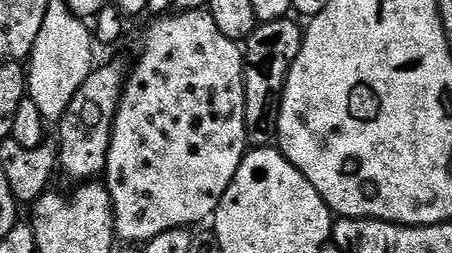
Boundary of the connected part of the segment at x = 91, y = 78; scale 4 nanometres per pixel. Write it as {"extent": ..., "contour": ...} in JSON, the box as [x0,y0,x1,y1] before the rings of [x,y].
{"extent":[57,64,127,183],"contour":[[[99,64],[88,75],[88,79],[80,83],[80,91],[72,95],[68,111],[64,111],[62,120],[57,122],[60,173],[73,183],[90,183],[105,174],[116,111],[122,102],[127,76],[127,66]]]}

